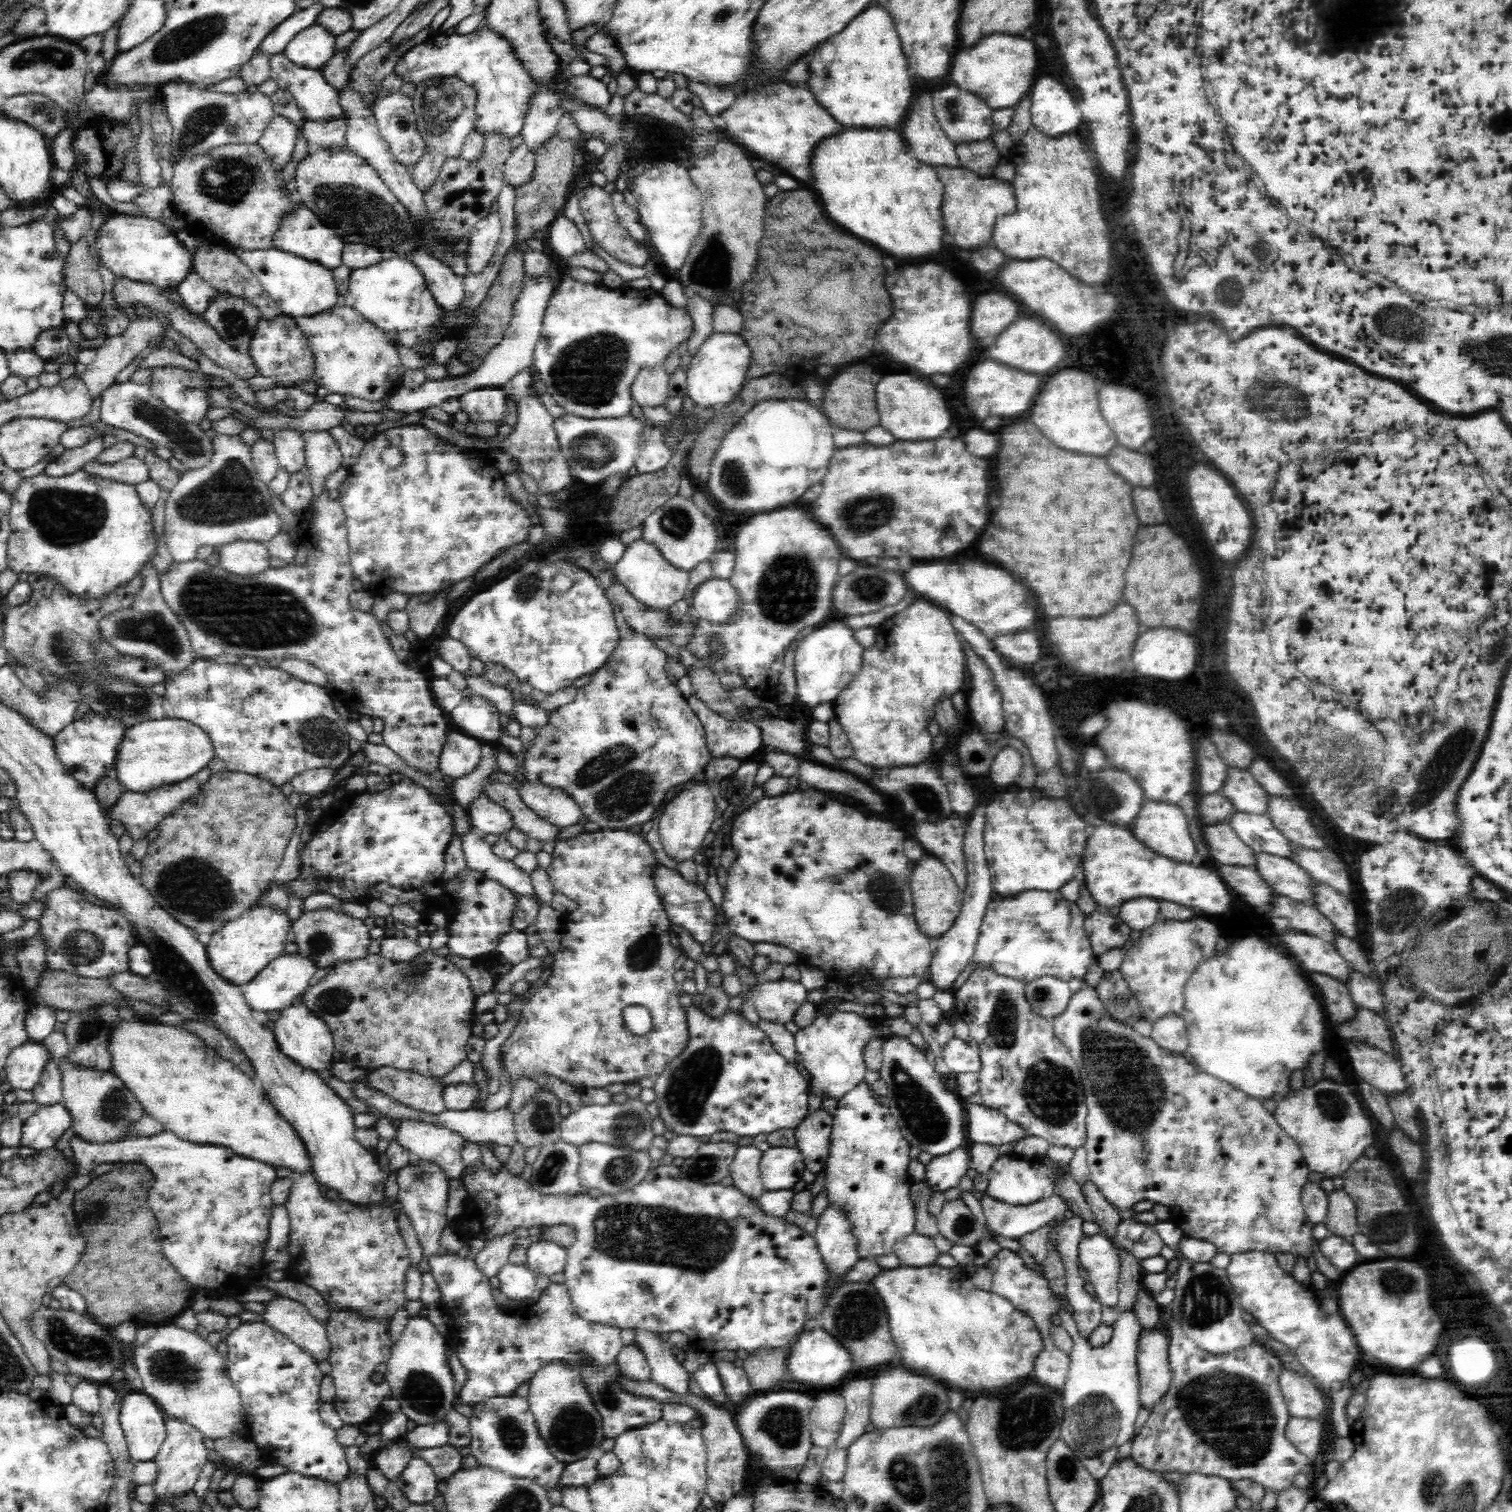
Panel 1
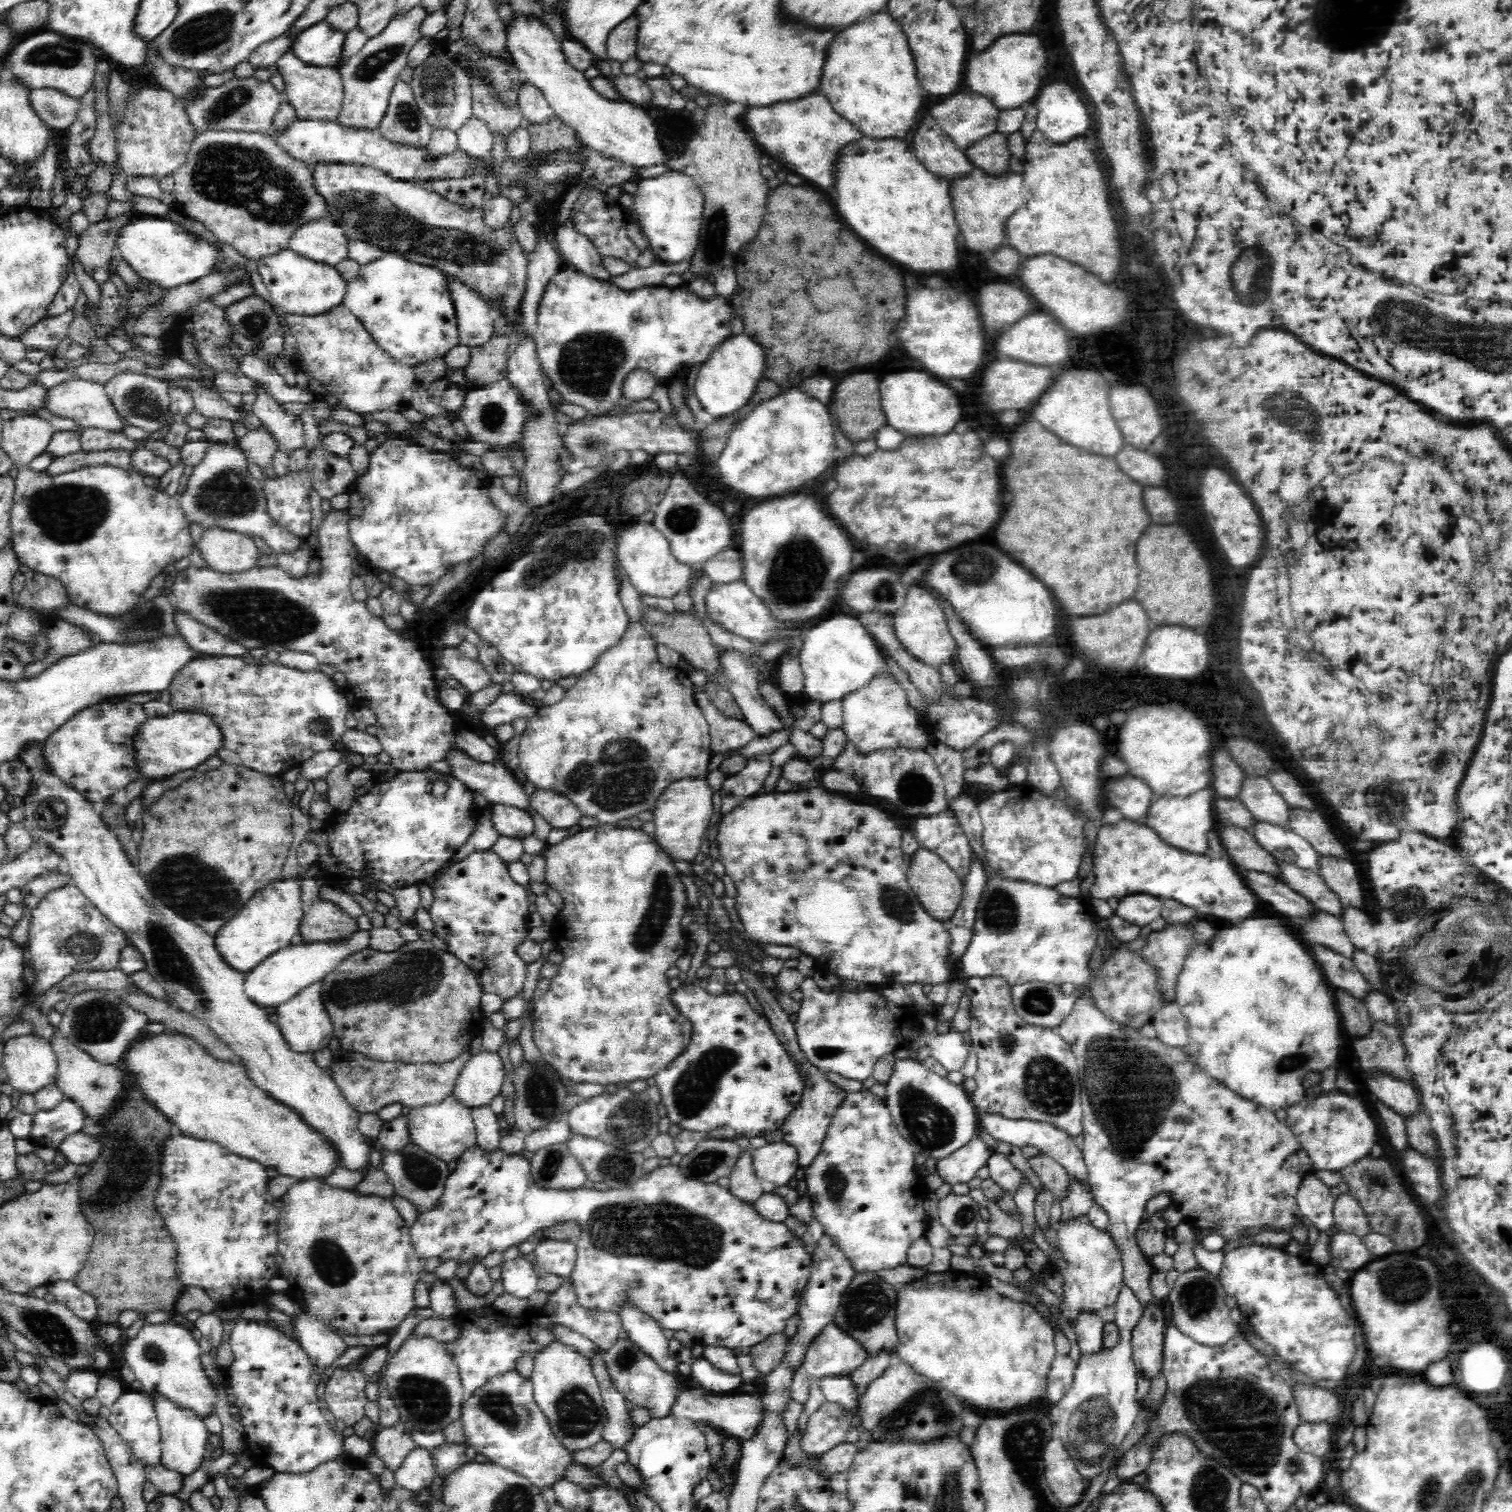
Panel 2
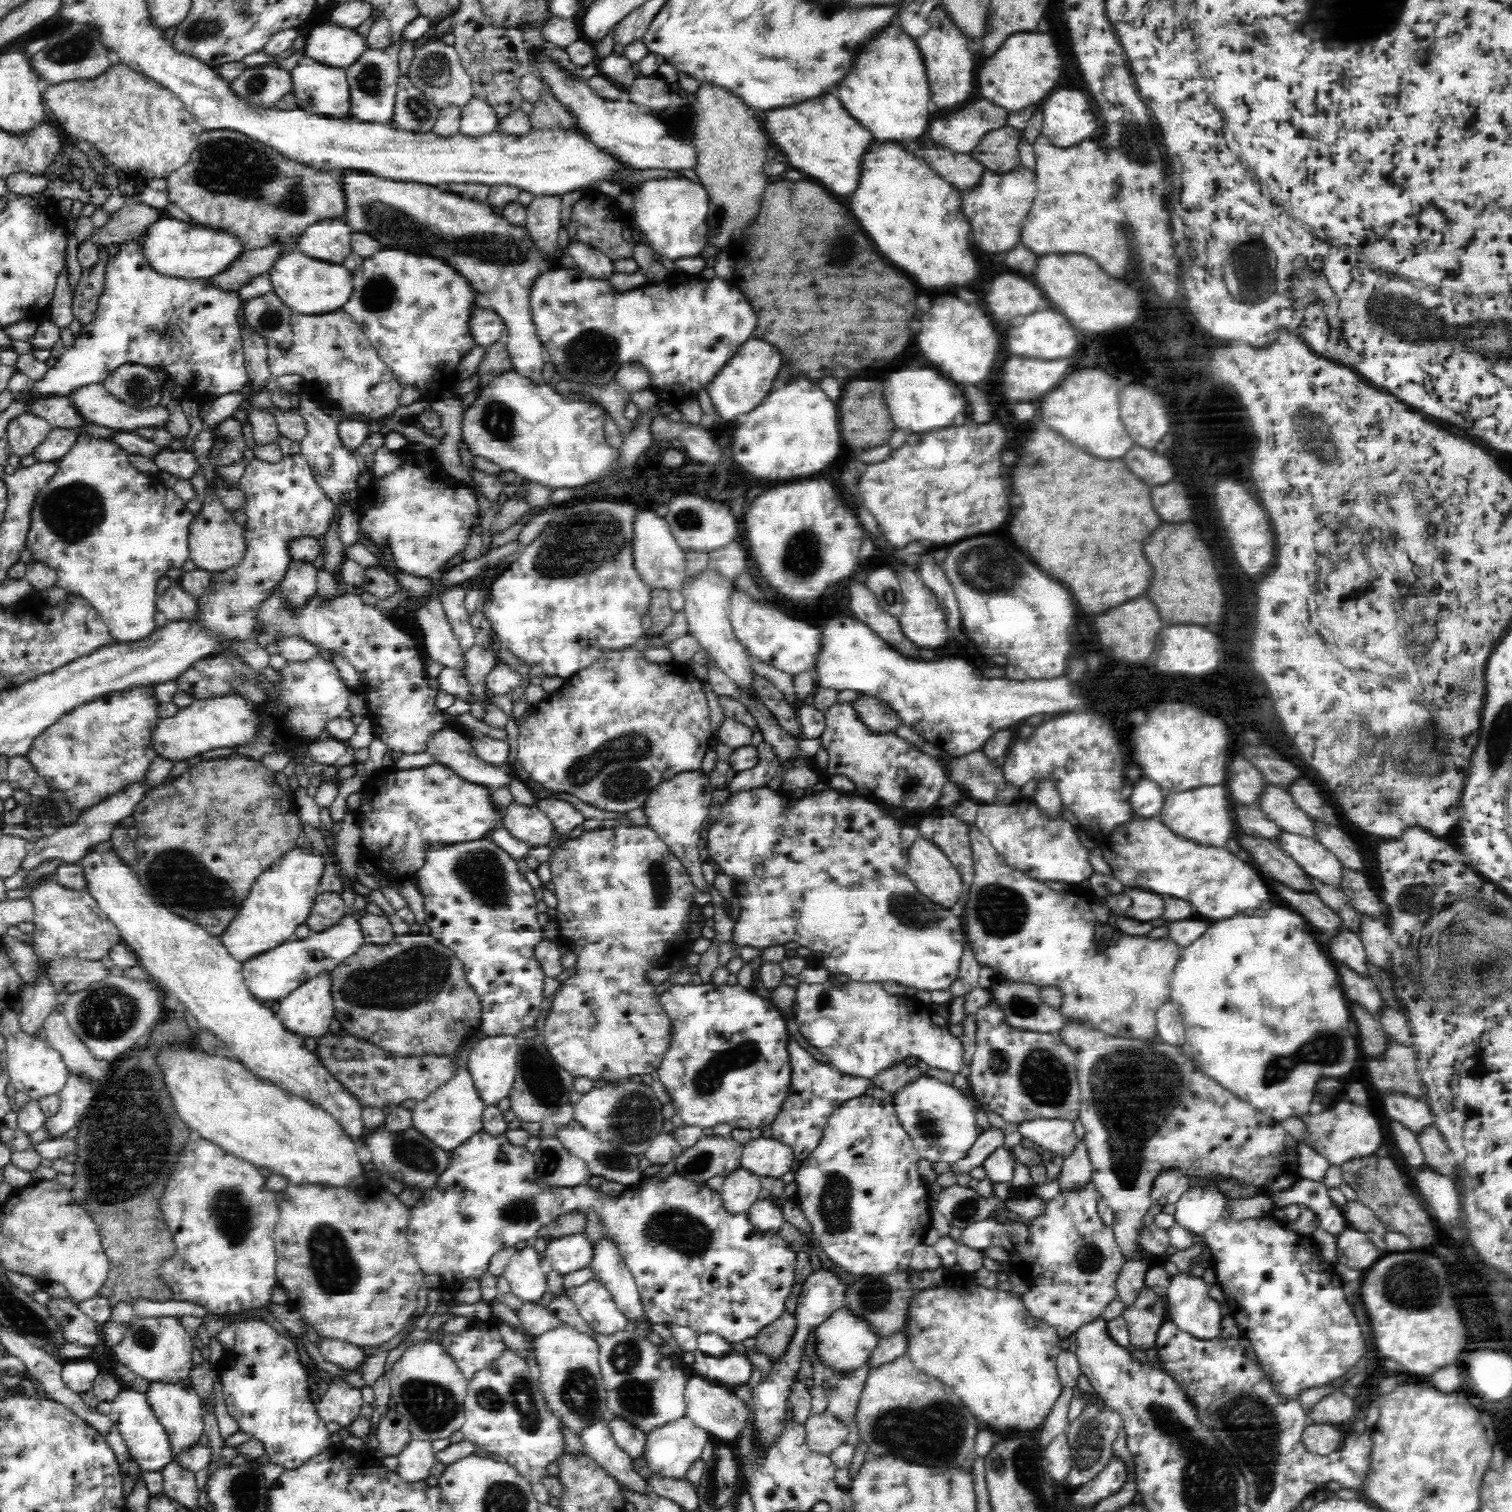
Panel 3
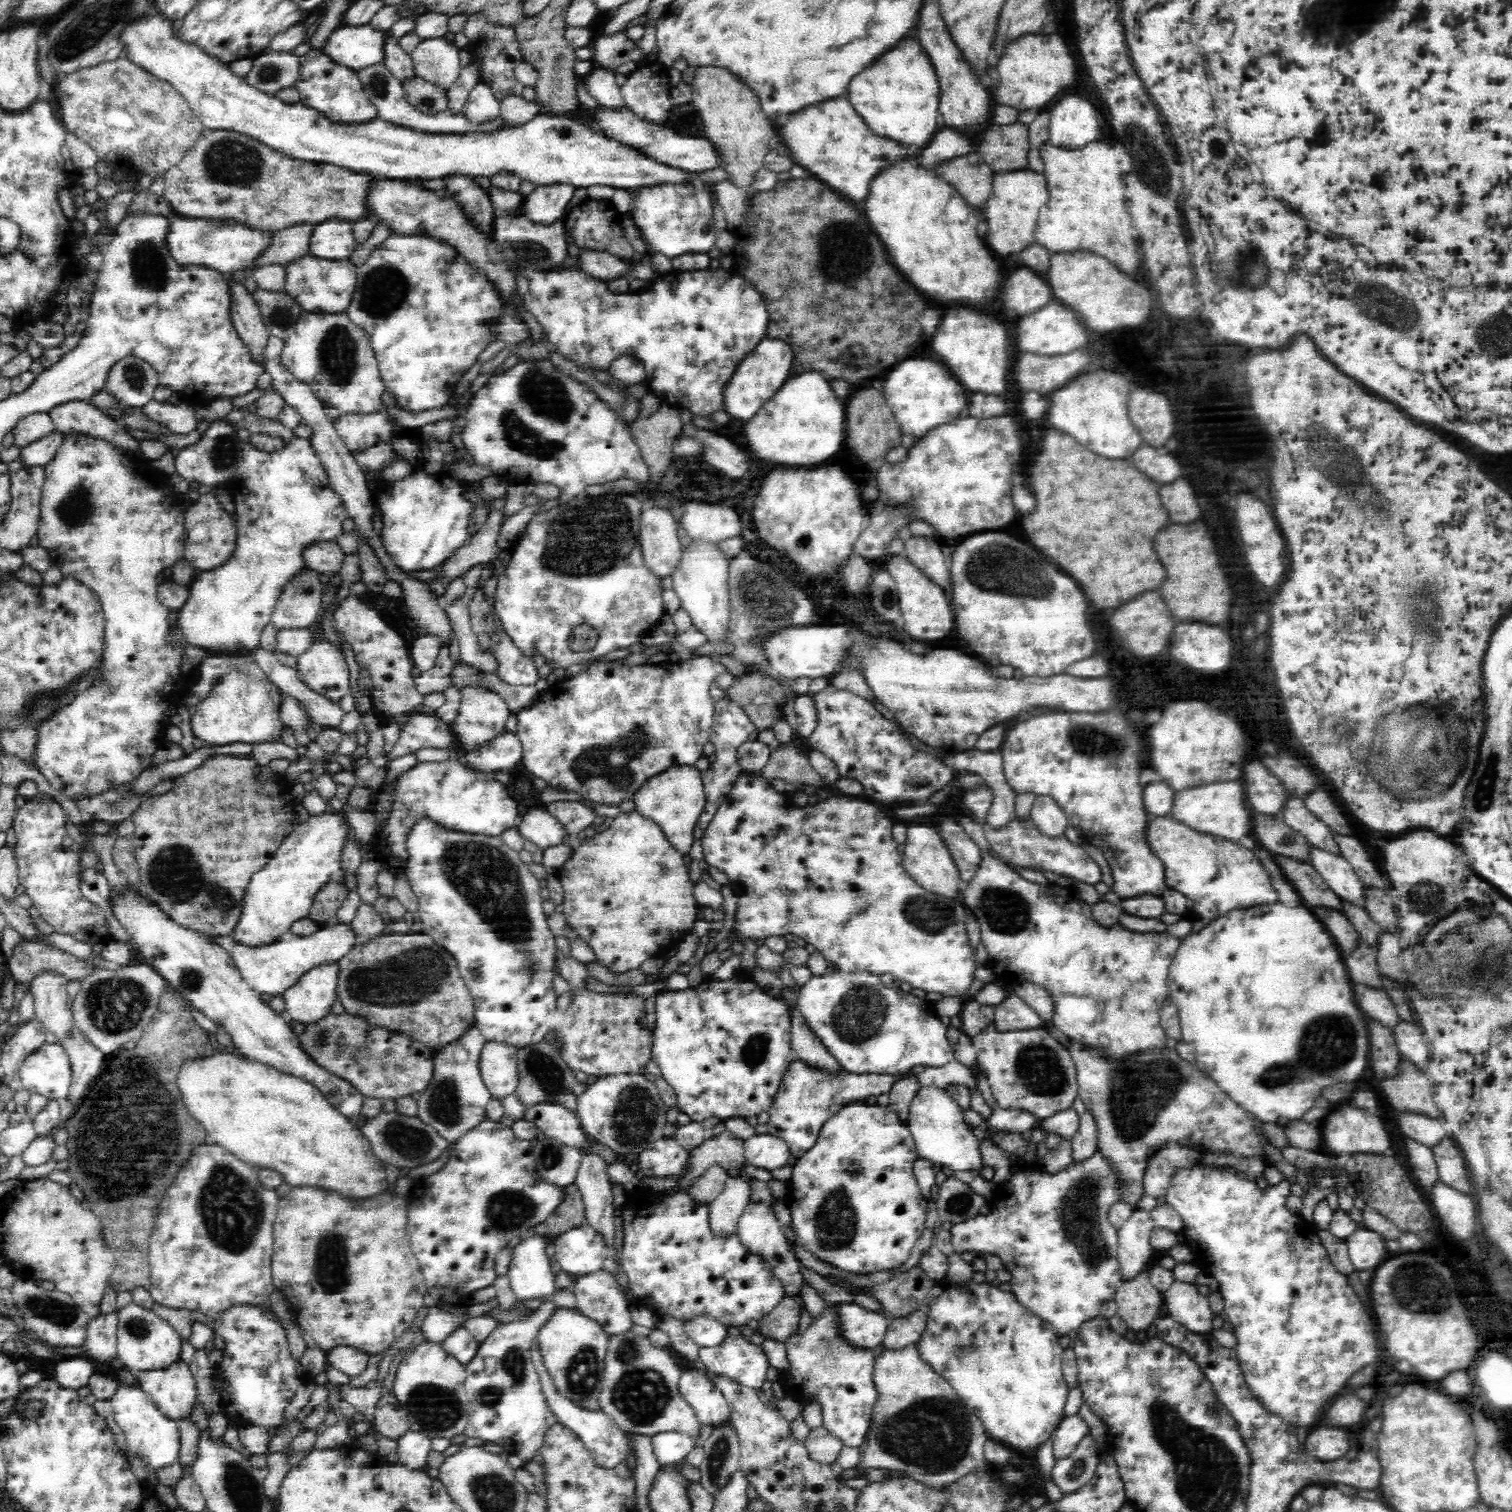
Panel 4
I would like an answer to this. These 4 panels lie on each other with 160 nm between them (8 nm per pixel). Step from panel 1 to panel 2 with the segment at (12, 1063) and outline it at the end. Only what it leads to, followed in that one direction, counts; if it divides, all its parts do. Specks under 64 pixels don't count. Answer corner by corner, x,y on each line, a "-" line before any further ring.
38,1035
21,1036
5,1042
3,1063
8,1075
6,1082
21,1094
34,1094
48,1082
55,1082
57,1062
51,1042

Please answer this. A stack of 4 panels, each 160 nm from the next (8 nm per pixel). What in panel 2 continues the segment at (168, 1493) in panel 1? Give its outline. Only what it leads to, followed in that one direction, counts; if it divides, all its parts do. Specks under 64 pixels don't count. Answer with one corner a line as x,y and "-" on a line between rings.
163,1395
153,1397
153,1406
156,1410
159,1427
161,1428
161,1465
167,1470
178,1472
183,1478
192,1476
194,1472
201,1469
208,1443
209,1432
205,1422
196,1417
192,1411
183,1411
171,1400

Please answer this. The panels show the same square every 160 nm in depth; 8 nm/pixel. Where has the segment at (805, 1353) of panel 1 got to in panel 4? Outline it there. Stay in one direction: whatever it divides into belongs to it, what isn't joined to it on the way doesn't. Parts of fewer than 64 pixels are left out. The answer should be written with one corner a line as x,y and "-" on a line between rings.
854,1302
840,1303
840,1334
853,1347
877,1352
885,1338
889,1320
879,1311
864,1309

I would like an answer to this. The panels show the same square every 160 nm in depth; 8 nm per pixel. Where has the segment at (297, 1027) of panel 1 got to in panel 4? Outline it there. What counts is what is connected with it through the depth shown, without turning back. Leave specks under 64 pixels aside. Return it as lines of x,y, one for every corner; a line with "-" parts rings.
321,963
308,969
292,988
288,988
282,994
283,1014
288,1021
306,1026
327,1017
337,1000
338,973
336,963

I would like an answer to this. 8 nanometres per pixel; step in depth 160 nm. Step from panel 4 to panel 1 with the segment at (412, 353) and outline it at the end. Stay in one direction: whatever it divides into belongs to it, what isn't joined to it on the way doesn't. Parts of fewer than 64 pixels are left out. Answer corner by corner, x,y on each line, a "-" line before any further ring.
388,255
372,266
352,268
348,276
348,284
348,292
342,302
376,325
393,344
398,342
406,348
416,346
428,332
434,332
435,326
442,321
443,309
436,305
435,298
428,290
427,282
424,281
423,274
420,274
419,267
415,263
404,261
403,257

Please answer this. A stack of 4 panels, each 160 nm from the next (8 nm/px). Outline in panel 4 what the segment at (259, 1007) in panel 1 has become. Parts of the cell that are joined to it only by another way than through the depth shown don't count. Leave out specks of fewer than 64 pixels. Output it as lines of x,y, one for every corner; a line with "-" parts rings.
336,924
335,926
320,926
317,932
308,936
298,935
292,938
282,938
278,942
259,947
247,947
236,943
232,936
215,937
215,941
230,952
236,968
240,971
242,979
257,994
282,996
292,988
302,975
312,967
321,963
336,963
349,950
355,947
355,933
351,924

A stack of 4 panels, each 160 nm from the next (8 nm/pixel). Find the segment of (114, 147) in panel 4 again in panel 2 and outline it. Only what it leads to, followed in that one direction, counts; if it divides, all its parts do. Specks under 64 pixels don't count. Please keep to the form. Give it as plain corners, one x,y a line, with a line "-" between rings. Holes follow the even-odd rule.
140,88
138,94
130,96
124,122
115,134
118,169
126,176
153,176
158,180
172,175
186,162
195,135
181,99
166,89
-
32,89
30,103
34,113
50,131
66,130
76,120
80,102
54,89

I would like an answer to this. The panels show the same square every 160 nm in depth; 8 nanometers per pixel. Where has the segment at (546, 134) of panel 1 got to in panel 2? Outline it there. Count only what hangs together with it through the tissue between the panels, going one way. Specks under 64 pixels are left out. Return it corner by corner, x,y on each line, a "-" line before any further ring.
524,82
518,91
518,105
522,116
530,125
547,123
550,117
553,117
553,110
541,93
541,90

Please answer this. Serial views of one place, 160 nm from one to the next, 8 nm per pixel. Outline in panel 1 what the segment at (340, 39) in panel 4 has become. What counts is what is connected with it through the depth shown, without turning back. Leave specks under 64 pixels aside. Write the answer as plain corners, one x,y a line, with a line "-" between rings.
311,25
296,34
286,44
283,53
290,62
296,63
296,66
322,70
332,58
334,41
335,36
322,26

